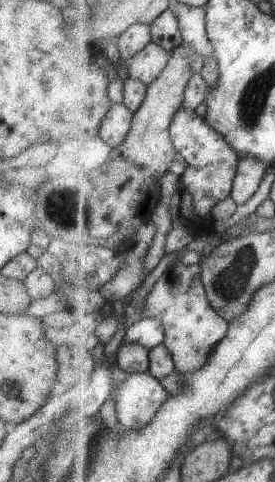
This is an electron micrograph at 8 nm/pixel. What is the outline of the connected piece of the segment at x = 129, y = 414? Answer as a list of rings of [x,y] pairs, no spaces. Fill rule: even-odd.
[[[149,372],[128,373],[115,392],[115,410],[110,414],[126,427],[148,425],[168,397],[170,394],[160,385],[159,379]]]

